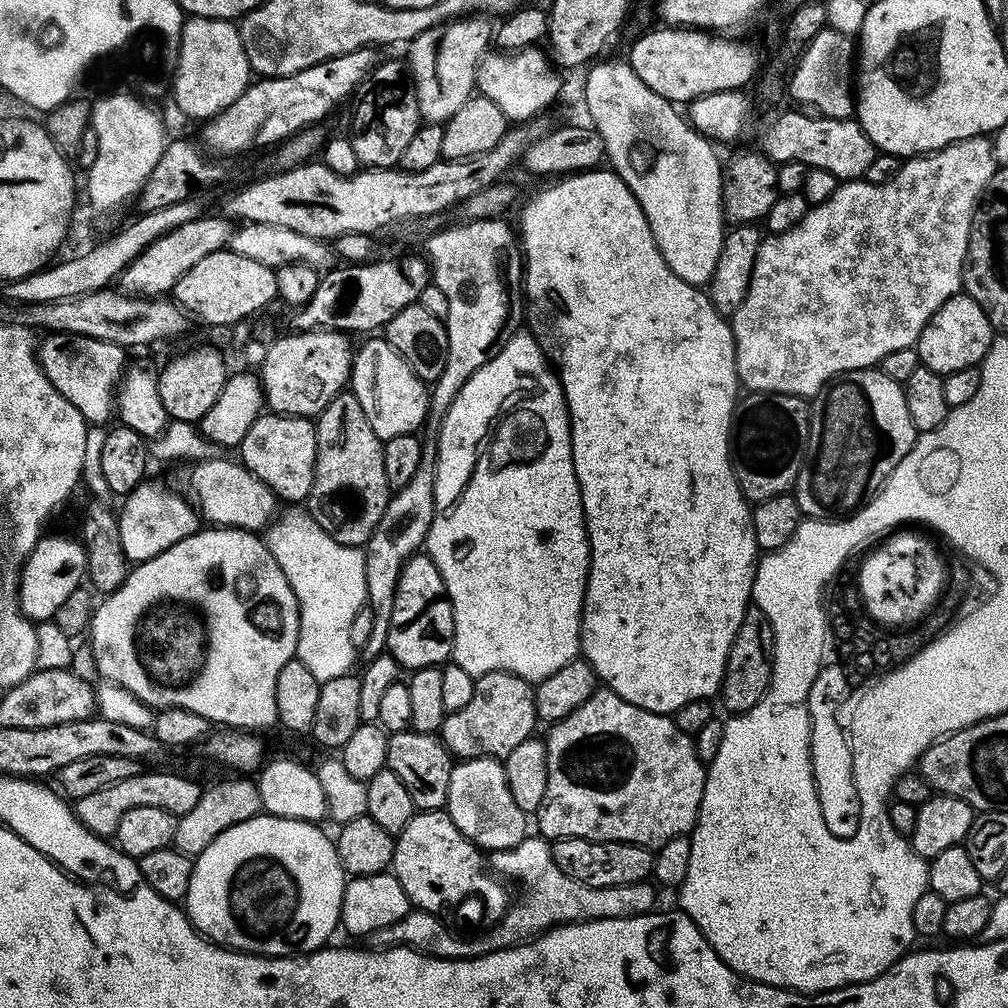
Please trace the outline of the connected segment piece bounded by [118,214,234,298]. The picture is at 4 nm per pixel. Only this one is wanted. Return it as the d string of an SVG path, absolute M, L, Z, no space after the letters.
M201 214L196 219L170 230L165 236L154 241L145 252L138 254L138 258L134 258L134 262L130 262L128 269L119 276L119 287L133 296L163 297L171 293L178 278L182 278L182 274L192 269L200 259L206 258L206 254L225 251L233 231L233 221L227 216Z

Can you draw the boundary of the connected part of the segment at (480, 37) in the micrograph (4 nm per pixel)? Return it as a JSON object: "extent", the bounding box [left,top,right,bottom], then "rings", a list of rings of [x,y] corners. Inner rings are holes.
{"extent":[406,14,494,125],"rings":[[[469,14],[418,34],[407,45],[406,63],[416,86],[421,121],[445,125],[472,99],[477,91],[478,66],[494,40],[494,24],[488,20],[484,14]]]}

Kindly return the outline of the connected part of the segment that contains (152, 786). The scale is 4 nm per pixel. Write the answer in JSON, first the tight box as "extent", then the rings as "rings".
{"extent":[75,770,202,837],"rings":[[[142,770],[134,778],[122,778],[122,782],[114,782],[114,786],[106,786],[102,790],[94,790],[94,794],[86,794],[86,798],[75,801],[76,817],[96,836],[115,837],[118,821],[126,810],[134,810],[134,806],[158,806],[167,812],[180,817],[187,814],[198,802],[202,784],[183,776],[180,772],[148,772]]]}

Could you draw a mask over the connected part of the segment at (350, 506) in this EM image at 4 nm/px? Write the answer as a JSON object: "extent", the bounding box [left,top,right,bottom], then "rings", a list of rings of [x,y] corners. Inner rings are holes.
{"extent":[306,390,390,548],"rings":[[[350,390],[339,392],[328,403],[326,410],[322,410],[320,415],[315,417],[314,423],[316,426],[316,465],[314,466],[314,486],[310,486],[310,494],[306,501],[306,511],[314,518],[314,522],[318,522],[318,526],[322,526],[322,530],[326,530],[326,534],[330,534],[330,538],[334,538],[334,542],[342,542],[342,546],[363,548],[367,544],[370,534],[374,534],[374,526],[378,526],[378,518],[382,518],[382,513],[386,510],[390,495],[390,489],[386,482],[386,470],[382,463],[384,441],[378,438],[378,434],[374,434],[374,429],[370,427],[370,421],[366,418],[366,413],[362,411],[362,405],[358,403],[358,398]]]}

